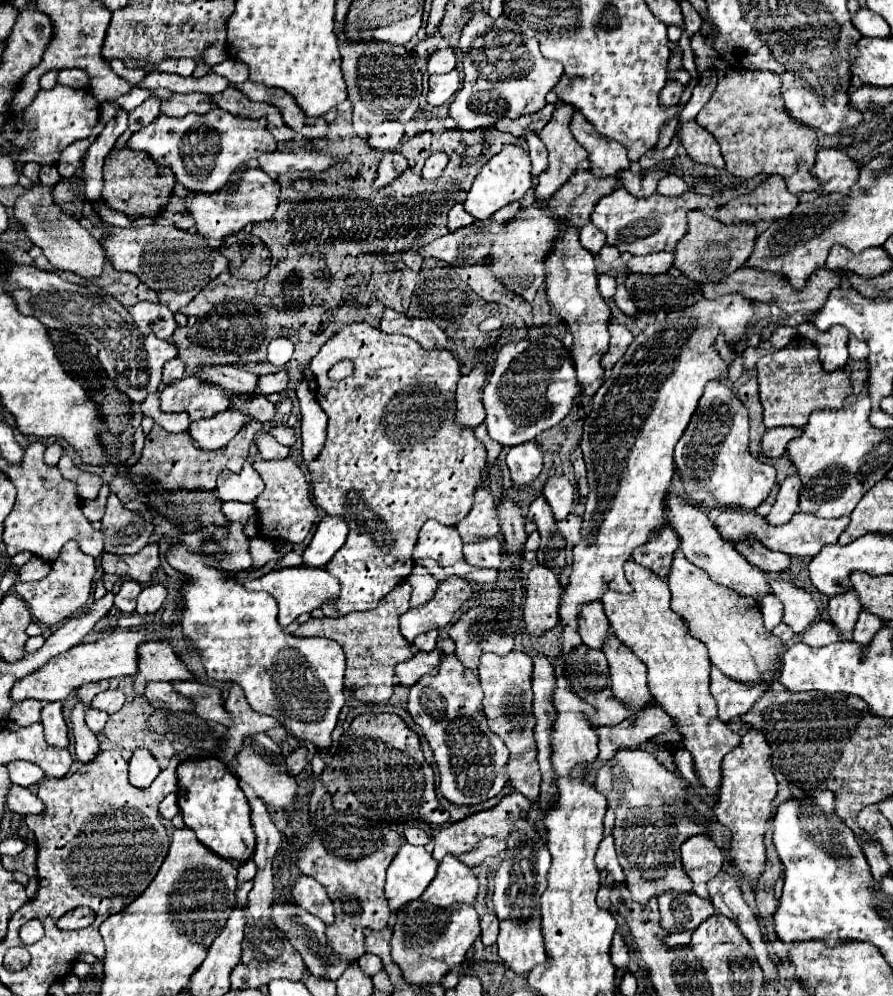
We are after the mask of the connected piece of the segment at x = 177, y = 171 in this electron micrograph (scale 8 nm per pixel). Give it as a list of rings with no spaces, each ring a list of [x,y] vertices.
[[[212,109],[204,115],[158,115],[148,127],[132,133],[128,147],[134,151],[146,151],[160,165],[168,165],[174,171],[176,181],[180,181],[188,191],[214,193],[228,183],[230,175],[242,161],[254,159],[264,151],[274,151],[276,141],[266,131],[264,119],[252,121],[236,117],[224,109]]]

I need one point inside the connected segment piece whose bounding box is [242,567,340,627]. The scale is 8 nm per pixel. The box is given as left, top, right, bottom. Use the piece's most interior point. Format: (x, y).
(297, 590)

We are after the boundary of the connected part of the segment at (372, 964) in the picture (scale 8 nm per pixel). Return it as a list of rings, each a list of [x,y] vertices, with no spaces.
[[[364,953],[364,957],[358,959],[358,965],[360,965],[362,973],[366,973],[366,975],[370,975],[370,977],[374,977],[374,975],[382,969],[382,961],[380,961],[378,957],[370,955],[370,953]]]

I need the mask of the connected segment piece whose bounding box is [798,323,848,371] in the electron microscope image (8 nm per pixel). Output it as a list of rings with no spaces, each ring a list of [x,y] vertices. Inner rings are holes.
[[[802,323],[802,325],[798,325],[798,333],[804,335],[808,341],[812,341],[812,345],[820,351],[820,361],[826,371],[846,367],[848,331],[844,327],[836,325],[828,331],[820,331],[812,323]]]

